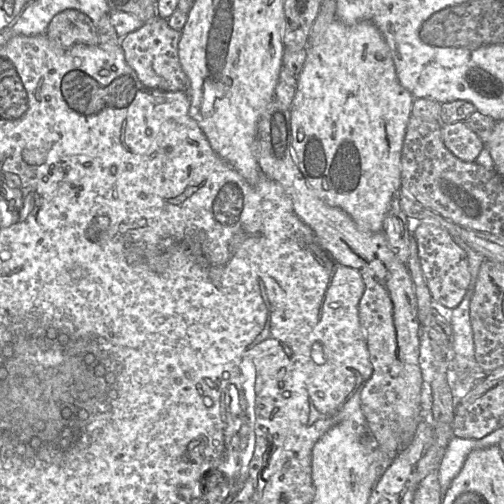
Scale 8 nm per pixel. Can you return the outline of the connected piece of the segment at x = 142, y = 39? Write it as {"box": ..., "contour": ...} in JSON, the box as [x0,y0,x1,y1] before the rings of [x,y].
{"box":[120,14,189,92],"contour":[[[156,14],[138,30],[123,37],[120,47],[124,52],[126,62],[146,87],[168,92],[188,92],[189,79],[181,67],[178,55],[180,39],[181,32],[172,29],[167,19]]]}

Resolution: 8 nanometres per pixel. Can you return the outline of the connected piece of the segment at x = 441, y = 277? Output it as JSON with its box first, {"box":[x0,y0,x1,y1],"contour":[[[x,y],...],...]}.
{"box":[412,224,471,310],"contour":[[[415,224],[412,236],[417,243],[421,269],[432,299],[450,310],[454,309],[462,301],[471,281],[466,252],[446,230],[434,224]]]}

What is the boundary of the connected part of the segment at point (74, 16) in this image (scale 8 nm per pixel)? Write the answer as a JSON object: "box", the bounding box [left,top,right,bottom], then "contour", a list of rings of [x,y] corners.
{"box":[45,9,100,48],"contour":[[[68,9],[55,15],[45,35],[64,48],[77,44],[96,46],[100,43],[96,25],[86,14],[75,9]]]}

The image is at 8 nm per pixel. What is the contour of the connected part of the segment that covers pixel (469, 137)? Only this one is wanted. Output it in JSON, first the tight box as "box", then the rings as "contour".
{"box":[441,122,484,162],"contour":[[[464,122],[443,125],[441,133],[447,149],[464,162],[474,162],[484,148],[483,141]]]}

